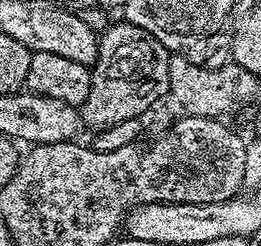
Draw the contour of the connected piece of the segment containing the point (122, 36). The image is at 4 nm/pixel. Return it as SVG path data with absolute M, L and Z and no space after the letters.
M119 21L112 28L101 34L97 42L96 62L91 65L92 84L90 85L90 96L98 97L104 95L104 103L95 103L89 101L79 108L80 118L85 124L88 123L92 129L103 129L118 125L118 121L130 121L131 119L140 119L144 114L159 101L163 95L169 94L170 85L170 52L168 48L162 45L146 29L138 29L134 24L127 21Z

